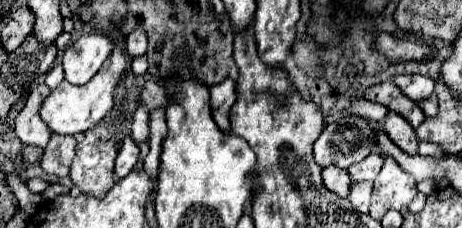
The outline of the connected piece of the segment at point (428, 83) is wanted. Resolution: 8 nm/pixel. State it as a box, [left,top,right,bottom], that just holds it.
[393,75,435,103]

